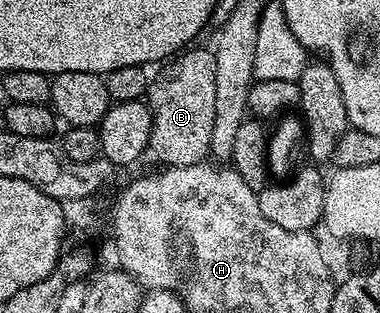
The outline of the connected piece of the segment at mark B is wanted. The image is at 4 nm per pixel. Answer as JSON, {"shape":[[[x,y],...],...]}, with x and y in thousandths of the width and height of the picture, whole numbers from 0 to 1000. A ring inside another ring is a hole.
{"shape":[[[500,150],[495,160],[479,163],[468,192],[455,192],[416,243],[395,265],[387,297],[387,329],[395,351],[403,355],[403,399],[397,403],[397,441],[392,444],[392,486],[413,495],[416,527],[442,530],[447,537],[468,537],[471,530],[503,530],[505,524],[537,514],[553,495],[550,457],[555,454],[555,403],[566,403],[566,185],[558,163],[547,150],[518,153]]]}

